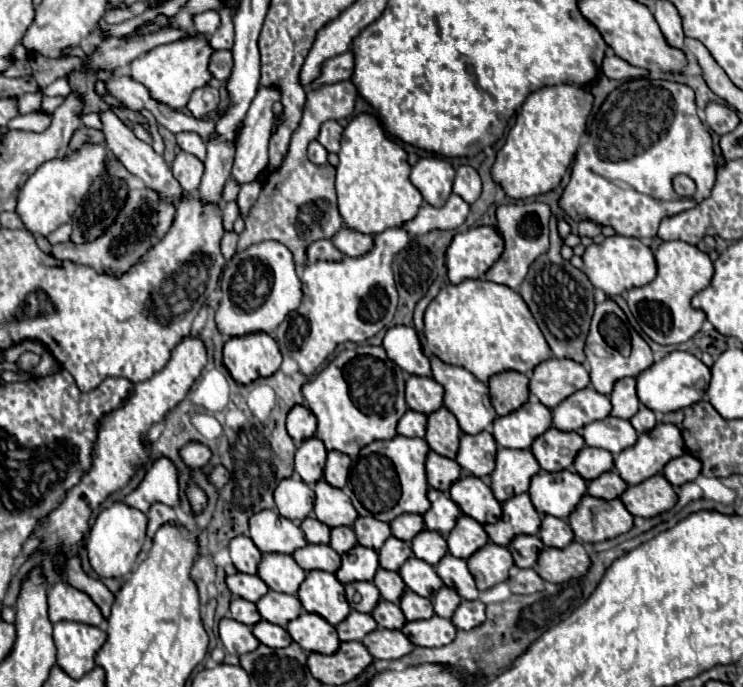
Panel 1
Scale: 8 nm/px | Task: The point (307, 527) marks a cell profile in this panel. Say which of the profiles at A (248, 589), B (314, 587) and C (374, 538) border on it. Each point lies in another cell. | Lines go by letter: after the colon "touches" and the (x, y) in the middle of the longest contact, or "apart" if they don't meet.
A: apart
B: apart
C: apart

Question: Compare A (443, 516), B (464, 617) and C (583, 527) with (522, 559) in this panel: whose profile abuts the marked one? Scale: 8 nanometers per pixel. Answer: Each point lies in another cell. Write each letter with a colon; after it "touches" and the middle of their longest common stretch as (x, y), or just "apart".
A: apart
B: apart
C: apart

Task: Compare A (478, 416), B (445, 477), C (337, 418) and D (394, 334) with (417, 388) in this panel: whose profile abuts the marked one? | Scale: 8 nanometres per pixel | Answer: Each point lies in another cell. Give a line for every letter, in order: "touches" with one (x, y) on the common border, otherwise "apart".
A: touches (441, 387)
B: apart
C: touches (404, 393)
D: touches (419, 375)

